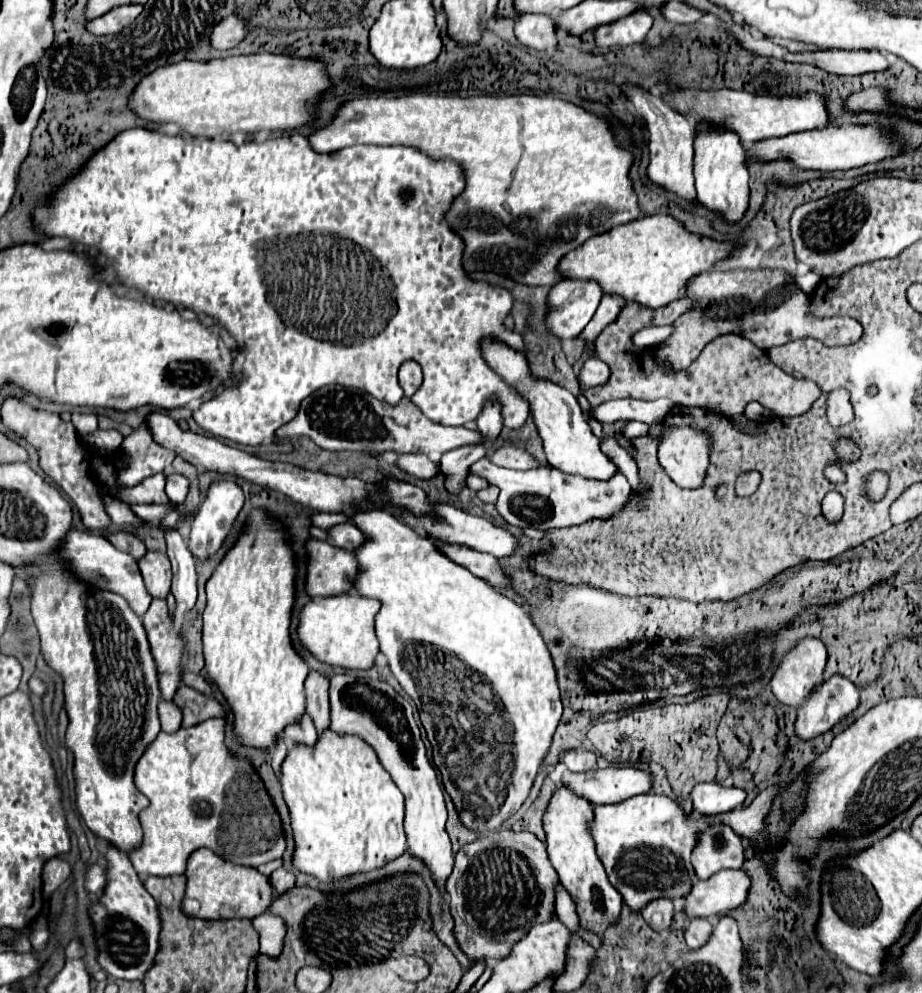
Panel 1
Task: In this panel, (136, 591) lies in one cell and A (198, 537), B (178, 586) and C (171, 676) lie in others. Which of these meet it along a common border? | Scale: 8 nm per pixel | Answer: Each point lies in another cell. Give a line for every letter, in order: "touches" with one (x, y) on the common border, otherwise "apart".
A: apart
B: apart
C: touches (148, 608)

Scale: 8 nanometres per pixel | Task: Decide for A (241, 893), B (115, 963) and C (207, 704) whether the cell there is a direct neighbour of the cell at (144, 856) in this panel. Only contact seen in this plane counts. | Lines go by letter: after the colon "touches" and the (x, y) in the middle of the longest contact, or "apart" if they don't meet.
A: touches (196, 851)
B: touches (134, 867)
C: touches (201, 722)

